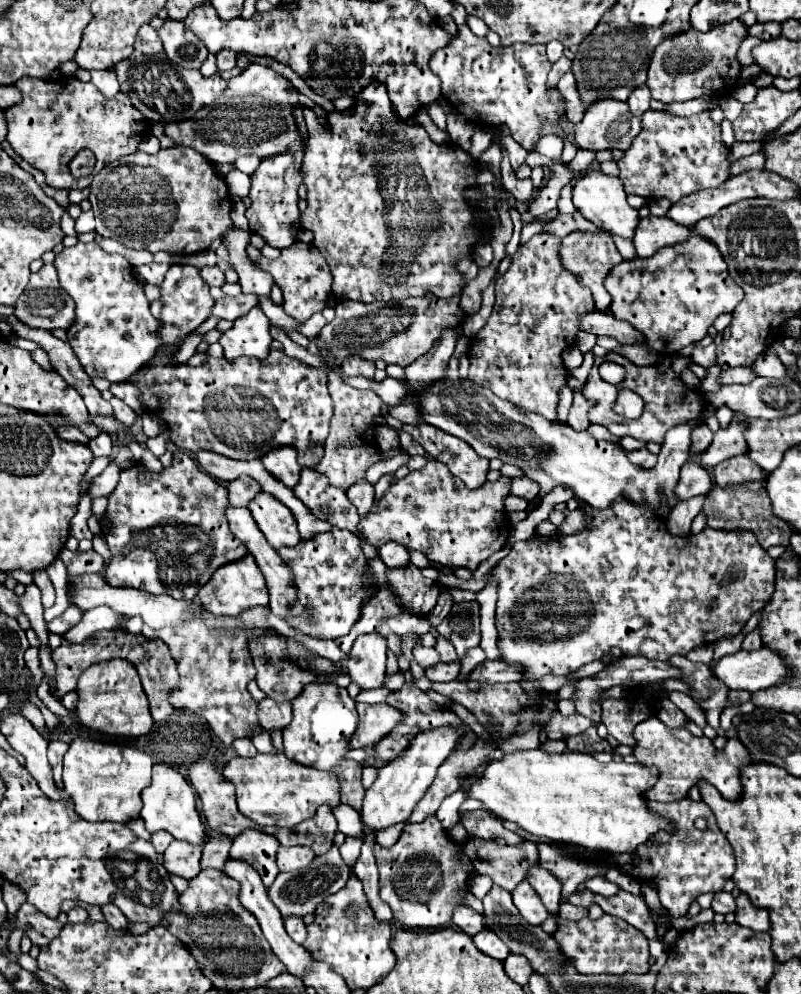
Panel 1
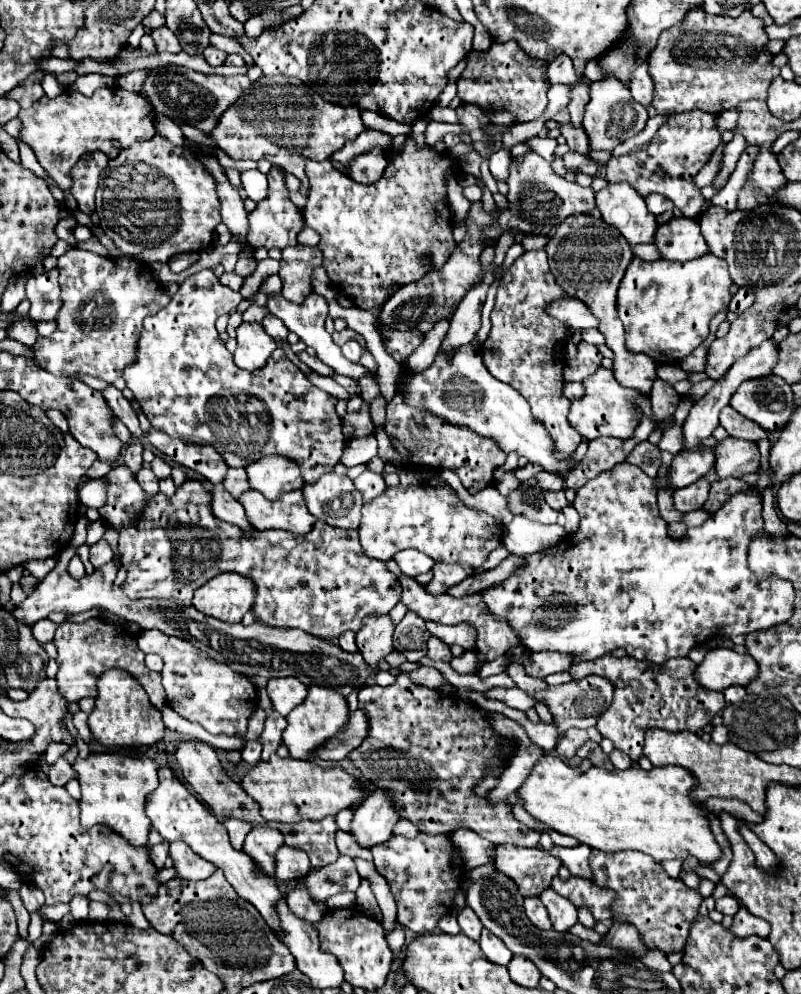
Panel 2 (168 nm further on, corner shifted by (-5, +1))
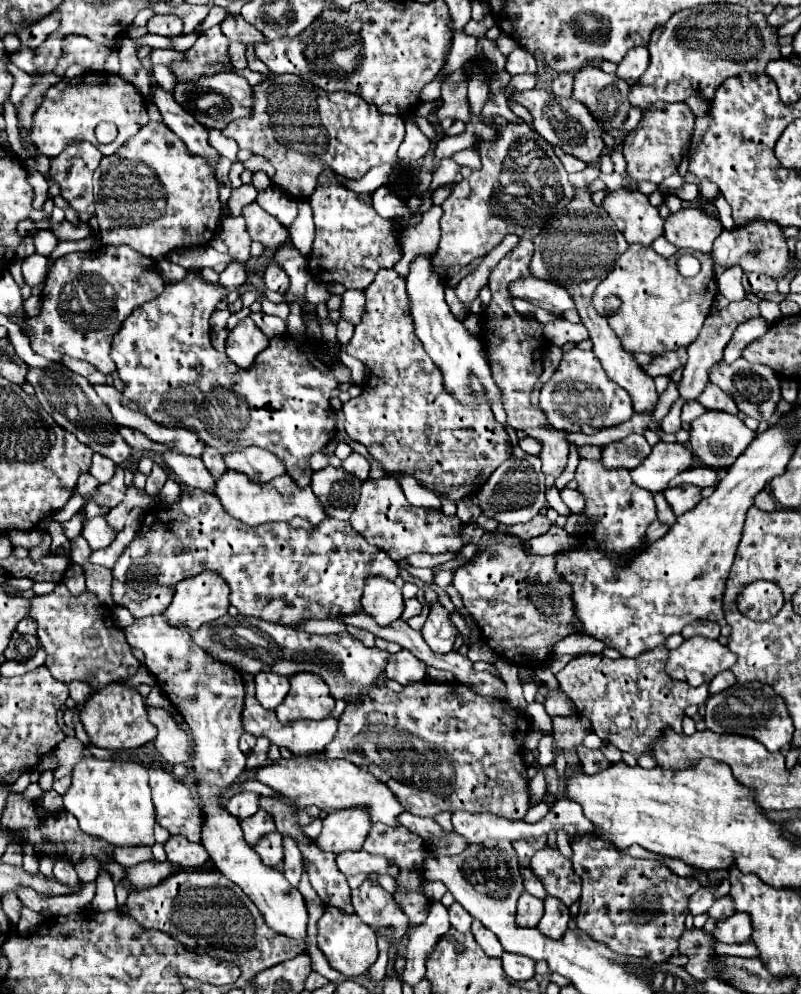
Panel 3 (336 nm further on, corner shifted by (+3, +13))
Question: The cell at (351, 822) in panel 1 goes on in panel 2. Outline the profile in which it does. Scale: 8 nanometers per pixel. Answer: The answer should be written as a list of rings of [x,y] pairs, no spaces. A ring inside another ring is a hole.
[[[418,833],[414,839],[406,837],[392,837],[384,845],[376,845],[376,849],[370,849],[374,855],[376,871],[386,879],[390,885],[390,891],[398,905],[398,923],[412,929],[418,935],[432,933],[444,917],[444,913],[450,913],[454,909],[454,897],[458,889],[462,889],[466,867],[456,853],[456,847],[450,841],[450,835],[428,835]],[[448,873],[448,875],[442,875]],[[450,873],[454,879],[454,889],[450,885]]]

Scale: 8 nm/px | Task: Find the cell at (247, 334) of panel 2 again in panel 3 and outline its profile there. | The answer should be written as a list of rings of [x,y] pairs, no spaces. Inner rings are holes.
[[[246,317],[238,323],[236,329],[230,331],[226,339],[226,355],[232,363],[246,369],[254,363],[256,355],[268,347],[268,337],[256,327],[256,323]]]

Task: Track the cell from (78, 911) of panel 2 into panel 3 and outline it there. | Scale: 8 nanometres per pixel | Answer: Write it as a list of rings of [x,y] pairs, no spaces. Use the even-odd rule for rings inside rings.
[[[56,861],[54,863],[54,877],[60,883],[66,883],[66,885],[76,885],[78,883],[78,875],[76,875],[74,865],[70,861]]]

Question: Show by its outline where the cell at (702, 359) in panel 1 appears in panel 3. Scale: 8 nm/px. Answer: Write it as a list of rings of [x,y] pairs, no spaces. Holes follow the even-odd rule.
[[[678,349],[678,351],[670,351],[664,353],[660,357],[654,357],[648,365],[642,365],[642,371],[648,373],[650,377],[658,377],[658,375],[670,375],[672,371],[680,369],[686,365],[688,353],[686,349]]]

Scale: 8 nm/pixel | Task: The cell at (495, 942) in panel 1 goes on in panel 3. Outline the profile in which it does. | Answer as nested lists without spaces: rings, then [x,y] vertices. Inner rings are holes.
[[[474,921],[474,923],[472,923],[472,933],[474,933],[476,943],[484,949],[484,953],[486,953],[488,957],[500,957],[500,955],[504,953],[498,937],[496,937],[492,931],[484,929],[484,925],[480,925],[480,921]]]

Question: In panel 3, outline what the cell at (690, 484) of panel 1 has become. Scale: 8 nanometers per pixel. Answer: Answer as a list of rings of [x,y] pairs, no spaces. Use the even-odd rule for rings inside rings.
[[[682,485],[682,487],[674,487],[674,489],[666,489],[664,497],[668,501],[668,505],[672,507],[674,515],[682,515],[690,509],[694,509],[700,501],[702,501],[702,489],[696,489],[694,485]]]

